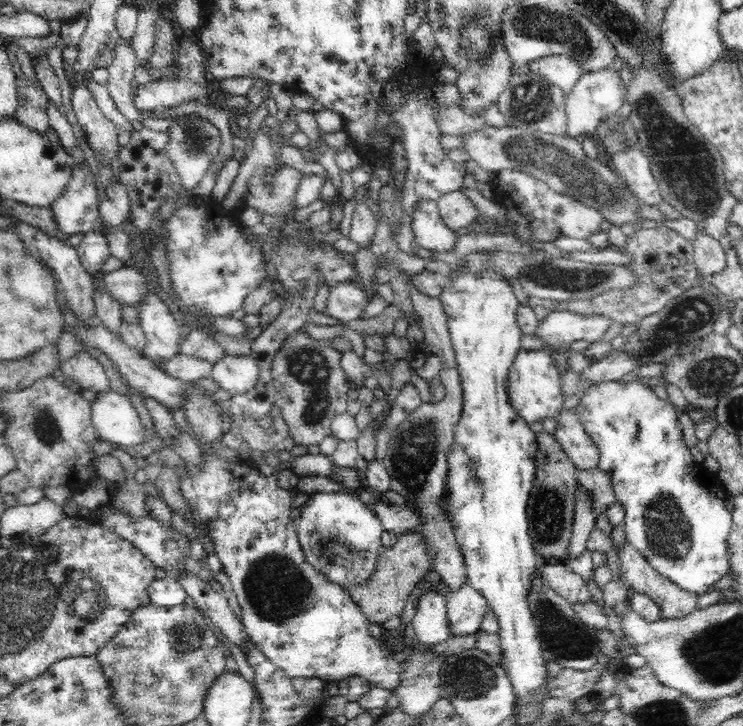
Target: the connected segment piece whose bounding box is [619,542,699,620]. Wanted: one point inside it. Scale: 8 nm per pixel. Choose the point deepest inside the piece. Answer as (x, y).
(637, 573)

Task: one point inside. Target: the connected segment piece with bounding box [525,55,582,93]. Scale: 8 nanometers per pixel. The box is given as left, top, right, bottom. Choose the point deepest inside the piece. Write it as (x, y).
(560, 70)

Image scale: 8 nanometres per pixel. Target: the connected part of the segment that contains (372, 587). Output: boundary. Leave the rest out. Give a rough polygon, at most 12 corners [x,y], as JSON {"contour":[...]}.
{"contour":[[402,533],[363,582],[344,584],[368,622],[402,614],[431,571],[426,539]]}

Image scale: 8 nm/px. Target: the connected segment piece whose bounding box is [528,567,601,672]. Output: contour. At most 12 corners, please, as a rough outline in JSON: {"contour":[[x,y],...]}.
{"contour":[[542,583],[528,599],[546,663],[592,669],[598,630]]}

